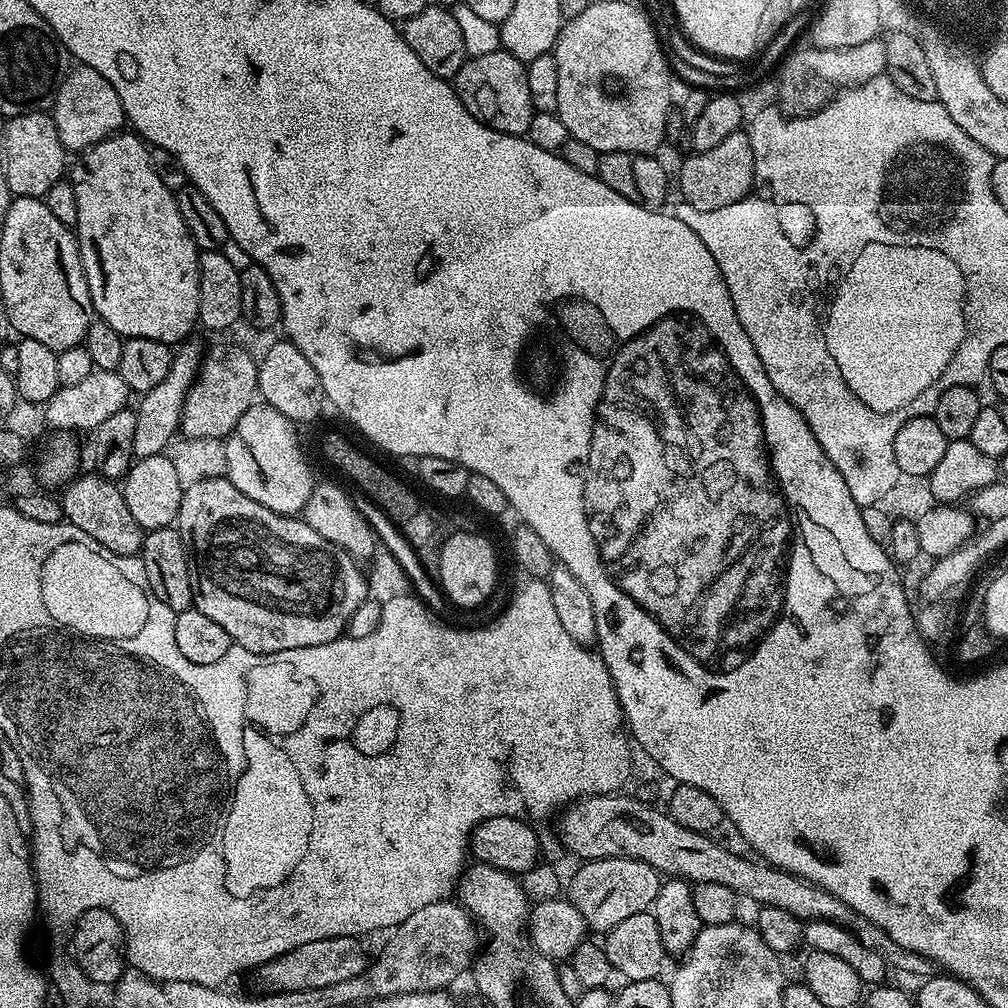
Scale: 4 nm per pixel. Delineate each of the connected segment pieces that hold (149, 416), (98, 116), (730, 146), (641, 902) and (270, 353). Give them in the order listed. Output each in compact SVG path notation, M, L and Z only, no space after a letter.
M181 343L175 349L172 365L169 373L166 374L166 378L162 378L162 382L158 382L158 386L154 386L154 390L143 393L139 397L140 405L135 405L136 425L134 426L134 450L132 455L136 460L161 455L167 449L164 447L175 436L178 436L186 394L192 383L196 381L202 363L202 348L199 348L196 344L188 343Z
M76 66L69 71L58 90L50 115L58 126L58 138L62 138L62 146L73 154L79 154L85 148L102 142L106 137L121 131L126 124L122 102L114 86L110 86L110 82L106 82L98 70L87 66Z
M747 131L732 132L719 142L718 146L711 147L705 152L693 151L684 160L680 168L680 192L683 203L694 206L694 210L722 210L722 206L730 206L738 202L752 190L754 178L754 154L750 150L750 138Z
M611 856L605 860L590 860L579 866L581 868L572 876L570 899L572 905L578 910L578 914L582 914L585 925L591 931L593 928L594 931L600 932L599 934L606 934L611 928L618 926L618 922L630 918L633 914L649 911L662 883L659 872L655 872L646 862L629 856Z
M279 338L261 355L258 360L258 396L263 403L274 406L278 414L291 420L297 426L312 424L326 409L326 397L322 390L322 382L318 378L318 370L310 366L306 354L298 350L292 341Z

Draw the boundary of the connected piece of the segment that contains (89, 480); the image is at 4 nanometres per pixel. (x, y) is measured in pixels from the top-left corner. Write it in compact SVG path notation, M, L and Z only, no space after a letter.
M77 475L63 485L64 496L59 497L59 502L64 511L64 520L86 530L86 534L90 534L90 538L94 538L94 542L106 546L106 550L110 550L114 554L137 555L140 547L144 545L146 530L142 526L138 526L134 514L130 514L130 509L126 507L123 491L105 476L91 475Z

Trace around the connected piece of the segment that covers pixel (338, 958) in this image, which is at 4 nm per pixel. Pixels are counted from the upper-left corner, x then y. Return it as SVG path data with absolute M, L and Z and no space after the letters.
M339 936L302 942L294 946L294 950L286 950L286 954L260 965L258 975L261 982L268 987L265 989L272 992L305 992L318 990L322 986L335 986L337 982L358 978L358 974L368 969L370 952L368 956L364 943L365 941L358 936Z

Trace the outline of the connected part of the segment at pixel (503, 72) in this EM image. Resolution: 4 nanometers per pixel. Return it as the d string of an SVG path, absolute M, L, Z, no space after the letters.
M503 50L494 54L469 56L454 77L454 87L458 98L464 103L466 110L470 114L474 114L474 118L478 118L487 128L492 128L496 132L503 132L506 136L520 138L527 133L534 115L534 109L530 102L530 86L526 86L527 73L525 61L514 58L514 54Z

